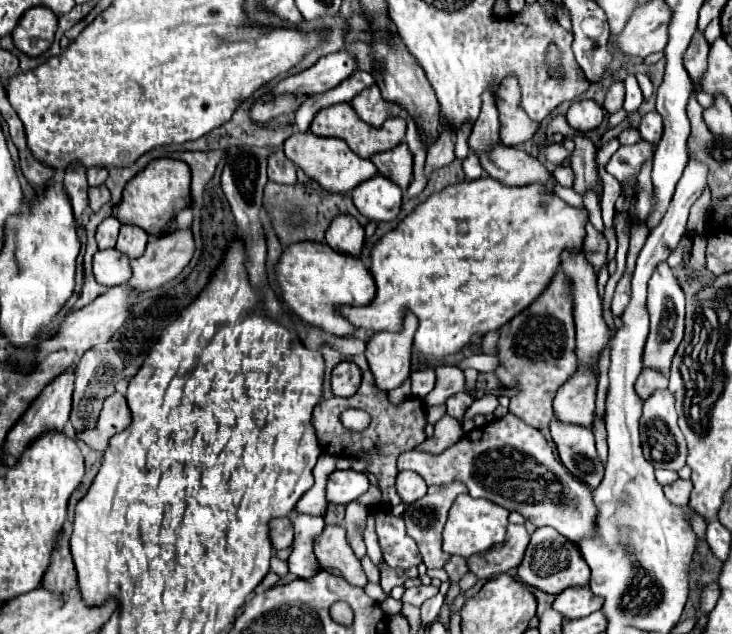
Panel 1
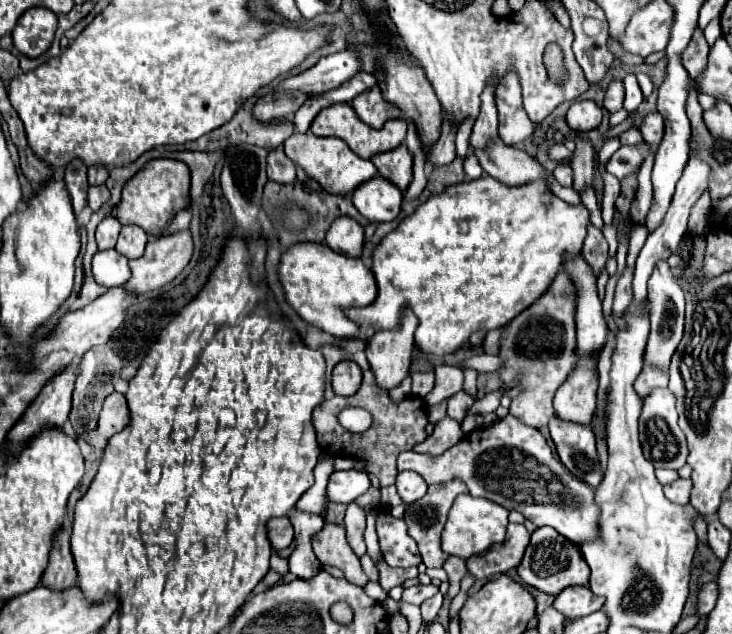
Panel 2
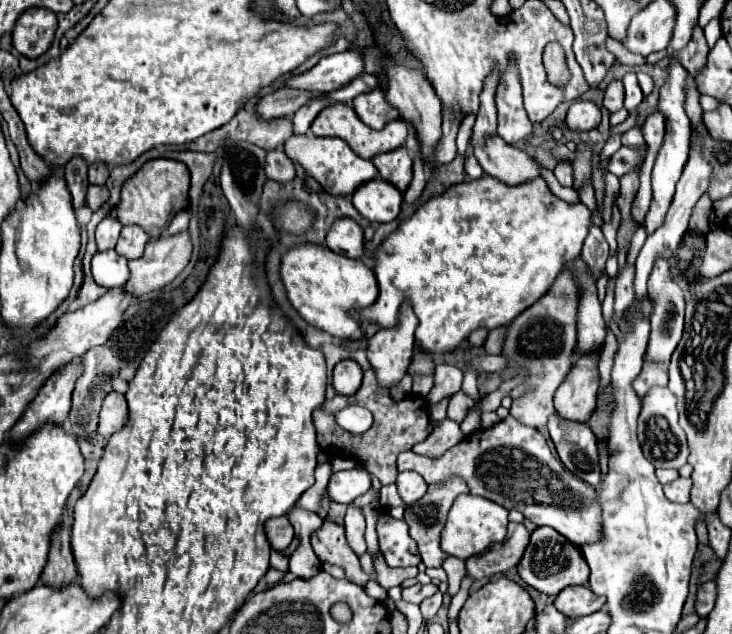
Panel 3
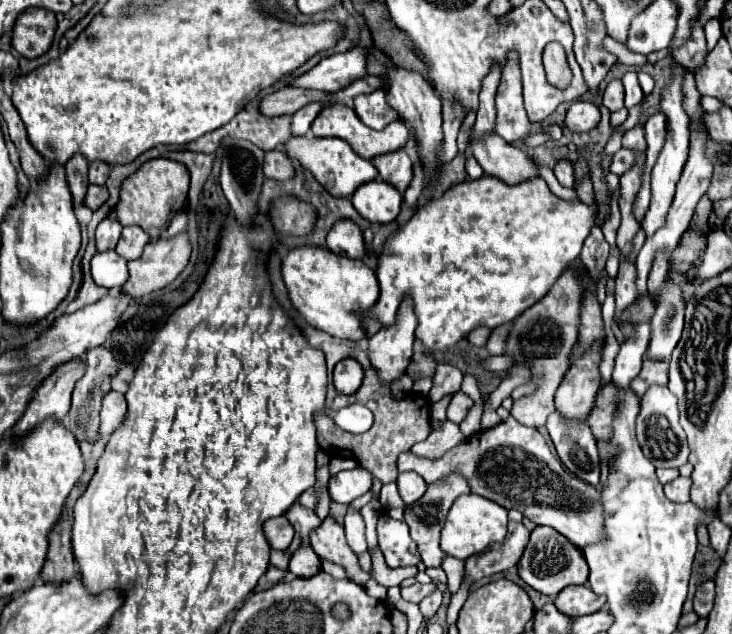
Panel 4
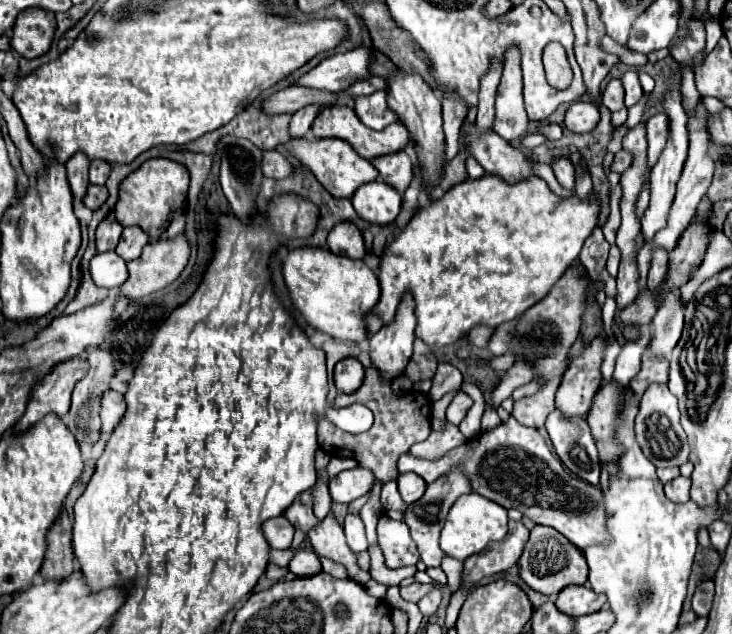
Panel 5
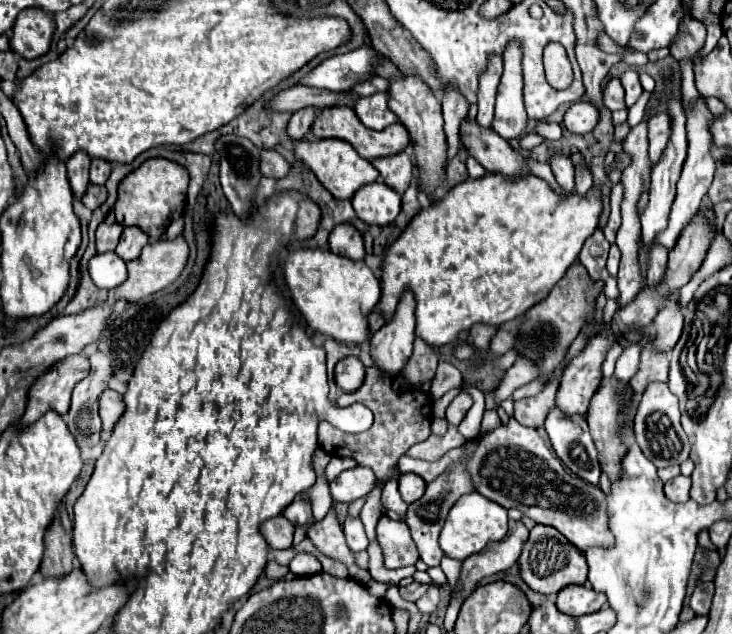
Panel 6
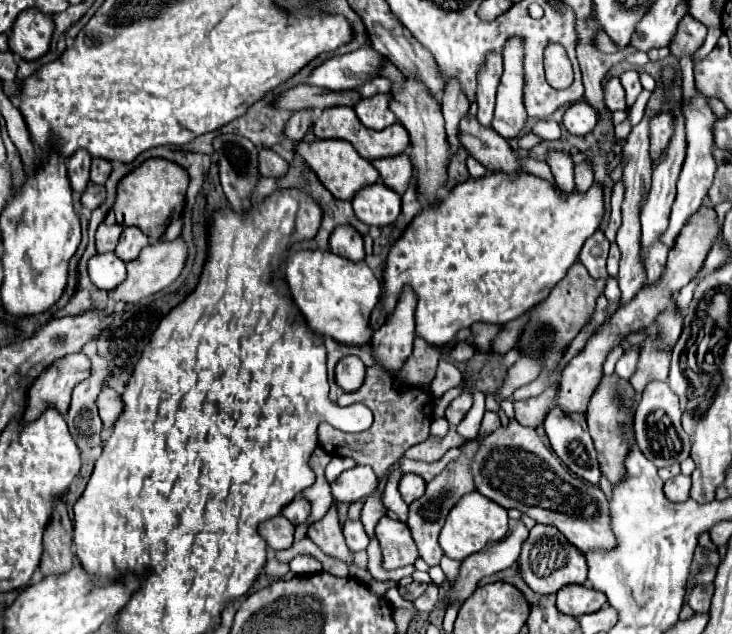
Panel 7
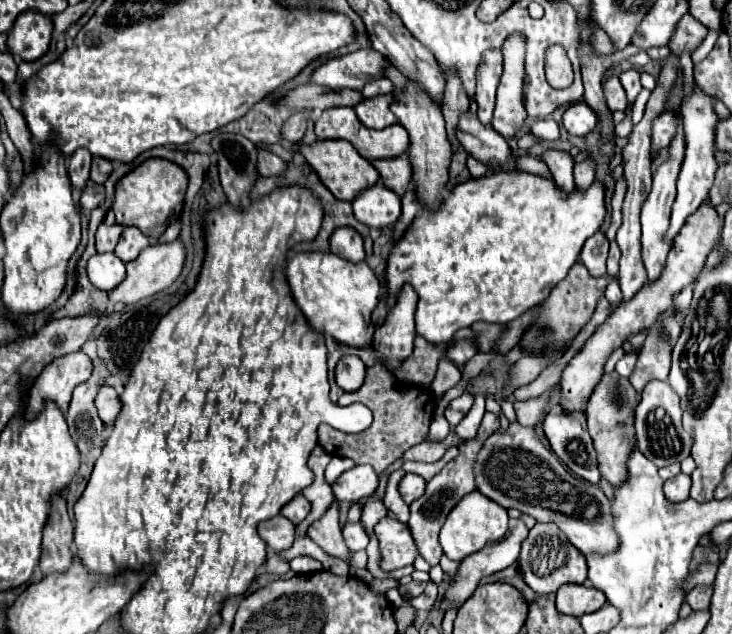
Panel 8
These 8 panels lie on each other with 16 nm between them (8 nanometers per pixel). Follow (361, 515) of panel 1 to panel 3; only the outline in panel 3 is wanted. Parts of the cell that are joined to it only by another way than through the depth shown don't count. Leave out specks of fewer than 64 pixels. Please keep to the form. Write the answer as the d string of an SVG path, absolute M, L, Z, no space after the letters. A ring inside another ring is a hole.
M348 506L346 518L344 518L344 528L346 528L346 540L350 548L360 556L366 552L366 540L364 540L364 516L362 510L356 506Z

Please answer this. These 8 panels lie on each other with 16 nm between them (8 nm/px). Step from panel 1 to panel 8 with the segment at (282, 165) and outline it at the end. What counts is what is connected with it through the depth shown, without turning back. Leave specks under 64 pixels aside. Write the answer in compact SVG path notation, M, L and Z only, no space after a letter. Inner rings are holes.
M258 150L258 166L256 168L262 176L276 176L286 168L286 162L268 150Z

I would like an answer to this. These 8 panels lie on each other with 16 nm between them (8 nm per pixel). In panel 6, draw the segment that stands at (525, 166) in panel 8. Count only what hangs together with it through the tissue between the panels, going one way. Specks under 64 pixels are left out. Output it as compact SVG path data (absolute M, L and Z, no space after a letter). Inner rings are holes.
M528 158L528 168L532 168L532 174L544 178L544 180L554 188L554 192L558 192L558 194L566 194L566 192L558 186L558 182L554 180L554 174L552 174L552 170L550 170L550 166L548 166L546 162L538 162L538 160Z

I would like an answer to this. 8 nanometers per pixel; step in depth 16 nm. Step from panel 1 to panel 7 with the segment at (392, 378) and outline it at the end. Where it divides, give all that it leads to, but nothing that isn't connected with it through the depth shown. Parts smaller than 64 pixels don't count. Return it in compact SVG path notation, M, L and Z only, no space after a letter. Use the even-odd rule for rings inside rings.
M404 286L396 308L386 318L384 326L380 326L372 336L372 352L376 362L388 372L396 372L402 368L404 360L412 354L414 342L414 310L416 310L416 294L410 286Z

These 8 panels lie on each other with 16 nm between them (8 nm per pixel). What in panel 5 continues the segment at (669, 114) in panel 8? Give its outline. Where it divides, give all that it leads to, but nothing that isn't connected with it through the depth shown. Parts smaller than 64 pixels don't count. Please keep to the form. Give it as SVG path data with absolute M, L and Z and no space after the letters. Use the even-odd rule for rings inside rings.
M664 112L650 116L650 120L646 122L648 128L648 173L660 158L660 152L664 150L664 144L668 140L670 134L670 120Z

